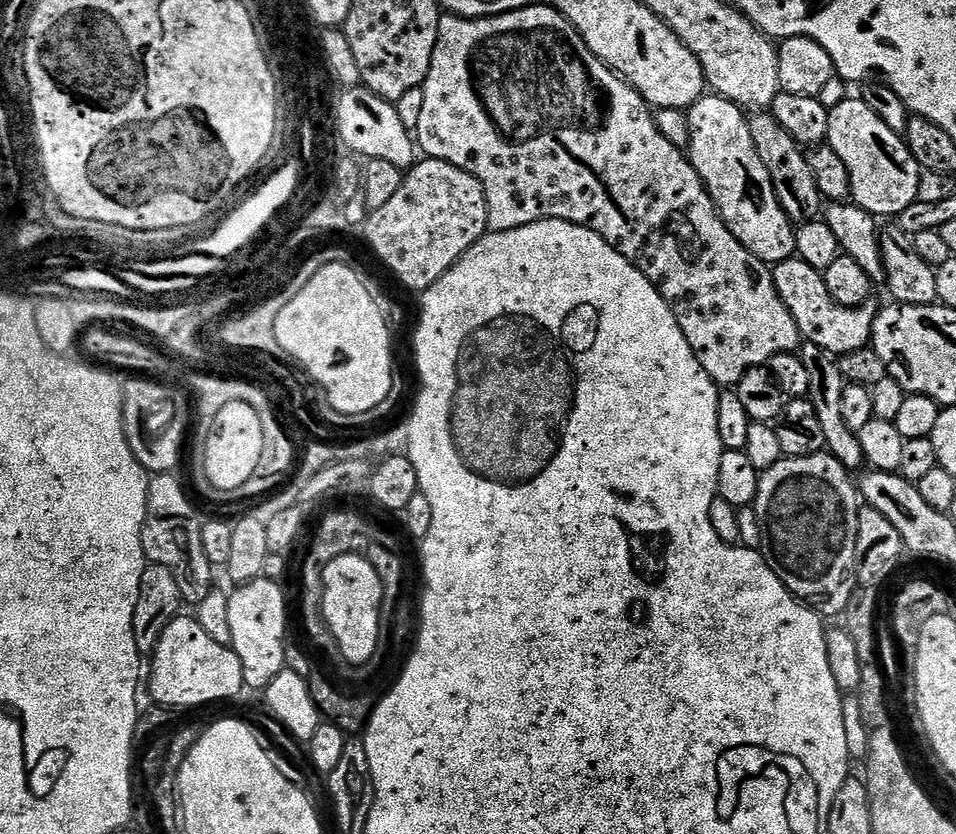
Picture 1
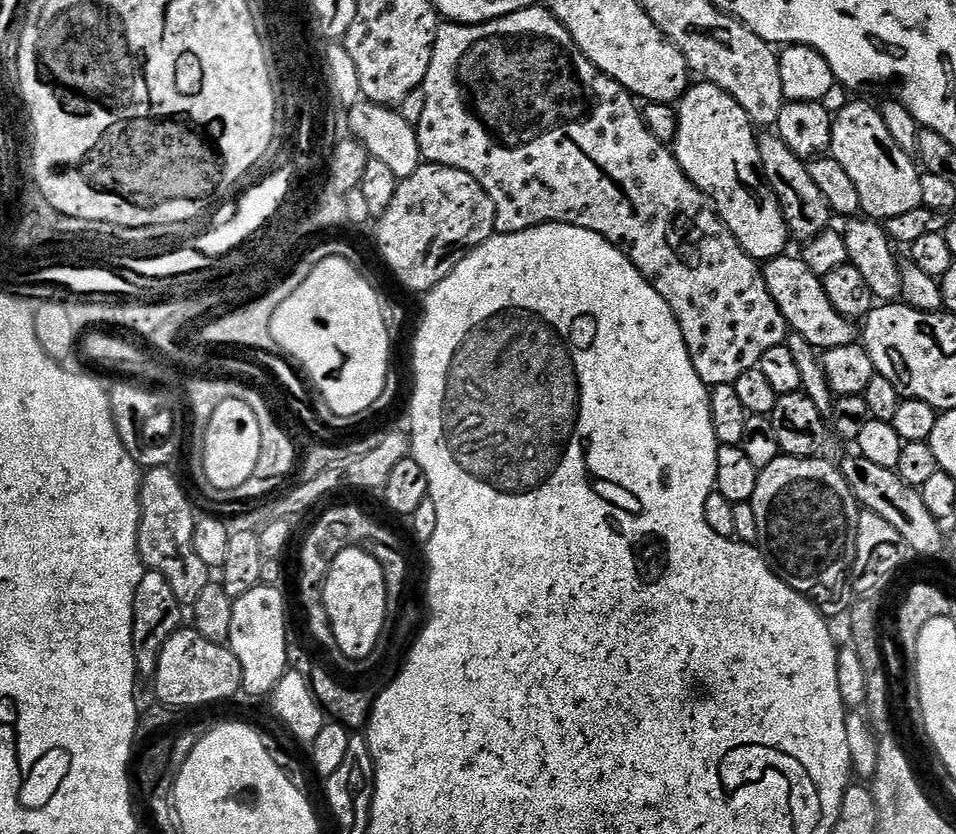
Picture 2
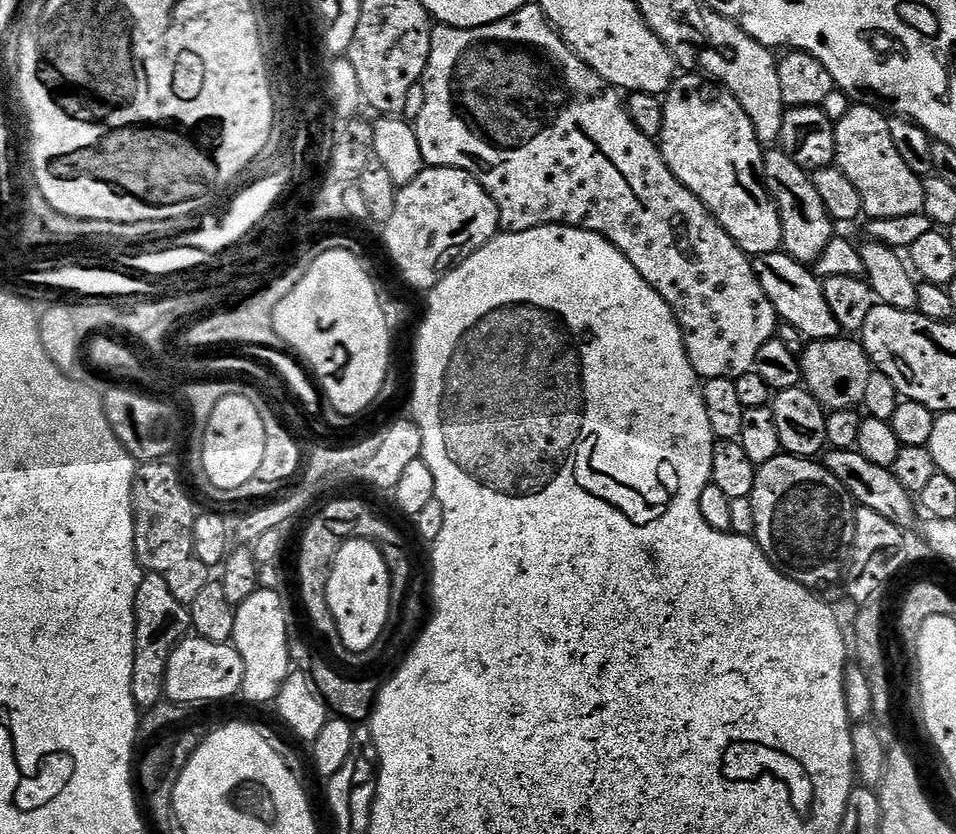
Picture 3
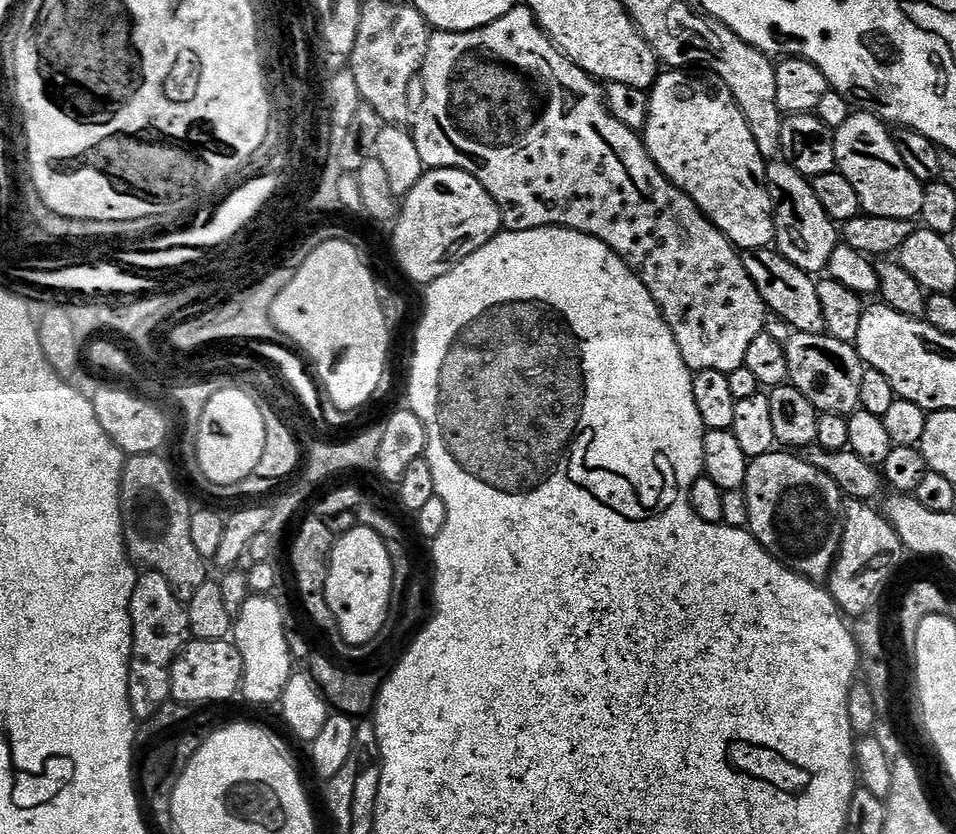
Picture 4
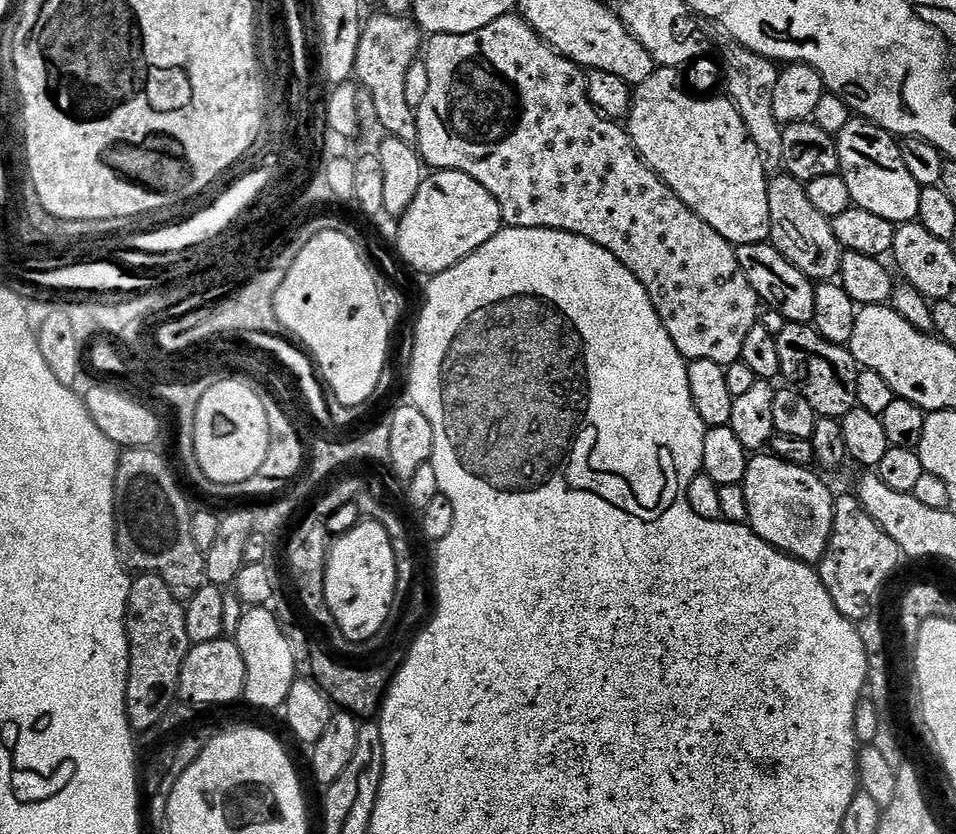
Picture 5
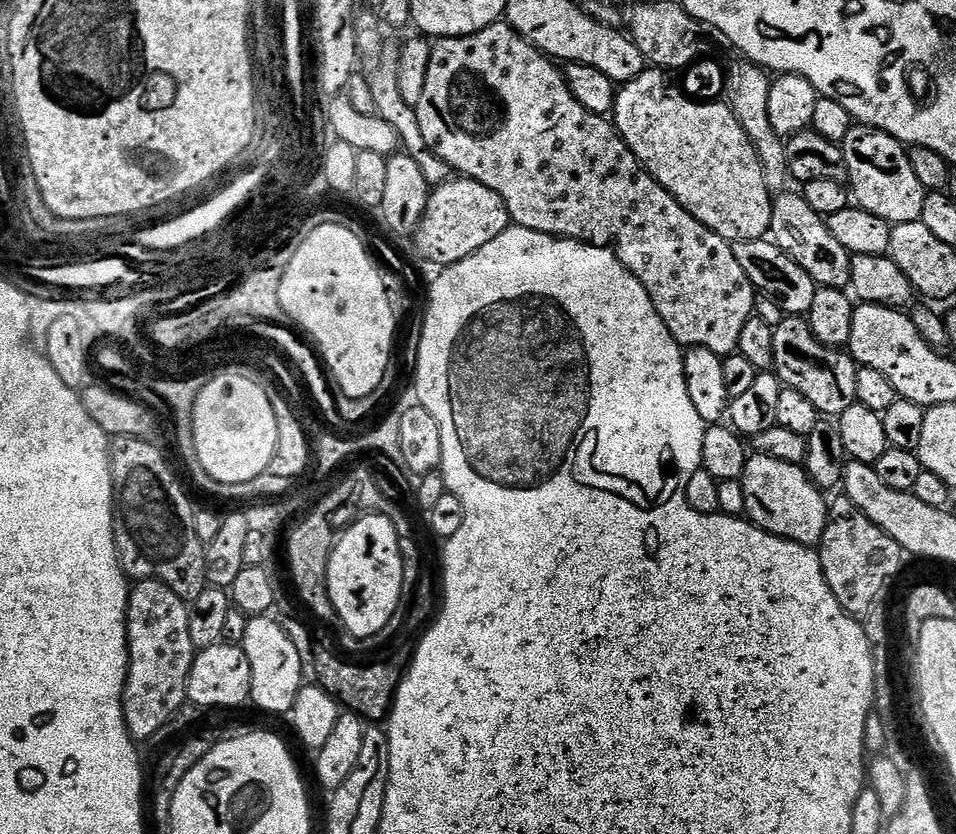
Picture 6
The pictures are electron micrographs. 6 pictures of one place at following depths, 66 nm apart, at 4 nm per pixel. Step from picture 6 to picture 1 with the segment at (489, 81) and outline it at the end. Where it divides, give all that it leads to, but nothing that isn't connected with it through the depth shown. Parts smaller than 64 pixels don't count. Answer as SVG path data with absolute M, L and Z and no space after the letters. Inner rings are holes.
M538 2L529 8L504 12L500 16L465 18L455 14L441 15L438 42L434 46L434 58L430 62L430 74L425 78L422 87L422 115L418 117L418 126L414 130L415 143L419 151L420 148L424 151L425 157L452 163L459 170L478 178L488 203L488 232L518 230L539 220L561 220L594 230L594 234L602 237L615 252L622 254L622 258L634 264L655 286L658 294L662 294L674 318L678 318L678 326L682 326L682 334L686 334L686 342L690 342L690 350L694 350L702 370L706 370L706 374L710 374L710 378L718 386L734 386L742 378L742 374L749 372L751 368L767 365L778 354L796 352L799 349L802 337L790 310L786 310L786 302L782 302L774 286L772 268L763 264L754 254L750 254L750 250L746 250L746 246L742 246L742 242L734 238L710 198L698 170L694 170L692 161L681 149L670 146L670 142L662 138L653 109L641 98L638 90L630 87L588 49L582 34L578 34L578 30L574 30L574 26L556 8Z

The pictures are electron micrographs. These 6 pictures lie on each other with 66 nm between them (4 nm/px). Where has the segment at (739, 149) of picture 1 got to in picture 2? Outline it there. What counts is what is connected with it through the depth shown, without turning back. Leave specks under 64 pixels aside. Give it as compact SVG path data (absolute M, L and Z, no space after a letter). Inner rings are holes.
M696 82L678 101L678 130L674 151L682 170L712 201L722 223L757 262L767 262L789 251L790 233L780 209L760 170L758 132L738 102L717 84Z

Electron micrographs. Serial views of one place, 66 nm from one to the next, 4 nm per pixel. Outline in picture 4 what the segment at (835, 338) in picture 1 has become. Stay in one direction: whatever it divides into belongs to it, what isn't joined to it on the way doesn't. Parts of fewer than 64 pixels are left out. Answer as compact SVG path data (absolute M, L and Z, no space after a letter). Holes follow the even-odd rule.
M771 247L766 248L749 248L743 253L744 265L746 266L746 274L750 274L750 278L754 282L754 286L758 290L758 294L762 294L764 303L768 305L769 313L781 316L786 323L789 324L789 329L795 330L797 332L805 332L806 334L818 334L819 332L824 332L824 318L822 316L822 305L818 302L818 290L816 289L816 280L813 279L809 273L798 270L798 266L794 266L790 261L787 260L784 256L781 256L779 252L773 250Z

